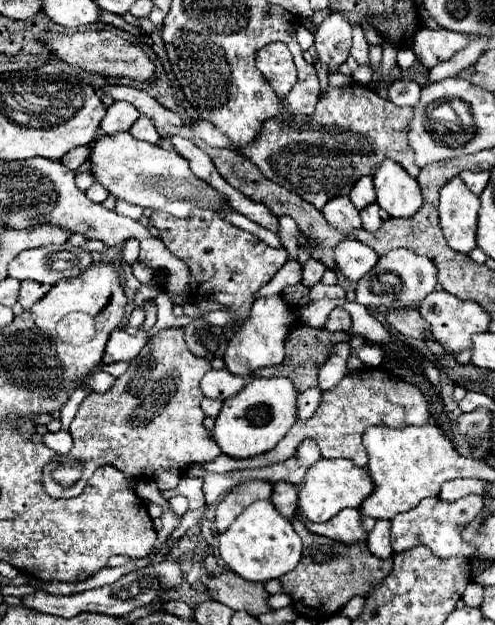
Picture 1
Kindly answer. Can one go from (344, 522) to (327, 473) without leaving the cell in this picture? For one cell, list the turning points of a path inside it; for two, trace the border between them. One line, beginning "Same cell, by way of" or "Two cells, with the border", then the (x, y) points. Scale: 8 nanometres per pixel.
Two cells, with the border (299, 511), (302, 513), (302, 516), (306, 517), (309, 521), (322, 523), (331, 520), (331, 517), (338, 515), (343, 509), (351, 508), (360, 510)

